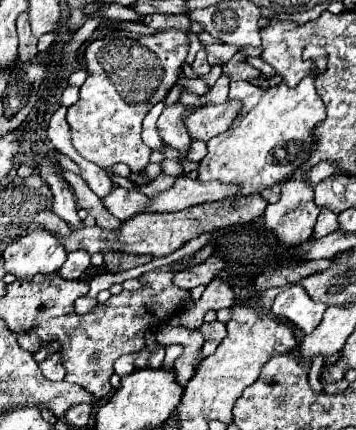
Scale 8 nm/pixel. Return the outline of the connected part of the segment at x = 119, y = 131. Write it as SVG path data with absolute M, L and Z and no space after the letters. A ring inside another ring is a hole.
M163 29L155 35L103 37L85 49L87 81L81 85L81 97L67 111L73 145L81 157L99 167L109 163L127 163L133 183L147 183L139 171L149 163L149 147L141 141L141 121L145 113L177 83L181 65L189 53L189 35L183 29Z

